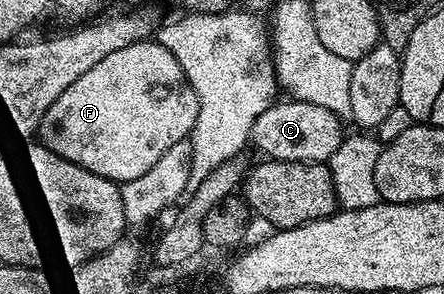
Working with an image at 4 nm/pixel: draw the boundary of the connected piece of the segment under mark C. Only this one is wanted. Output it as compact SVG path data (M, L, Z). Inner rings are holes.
M285 101L289 103L274 102L255 121L253 134L251 136L252 146L257 146L262 151L262 156L269 159L286 159L289 163L325 163L339 149L343 132L341 132L342 120L331 109L323 109L323 105L311 105L310 103L299 103L296 101Z

